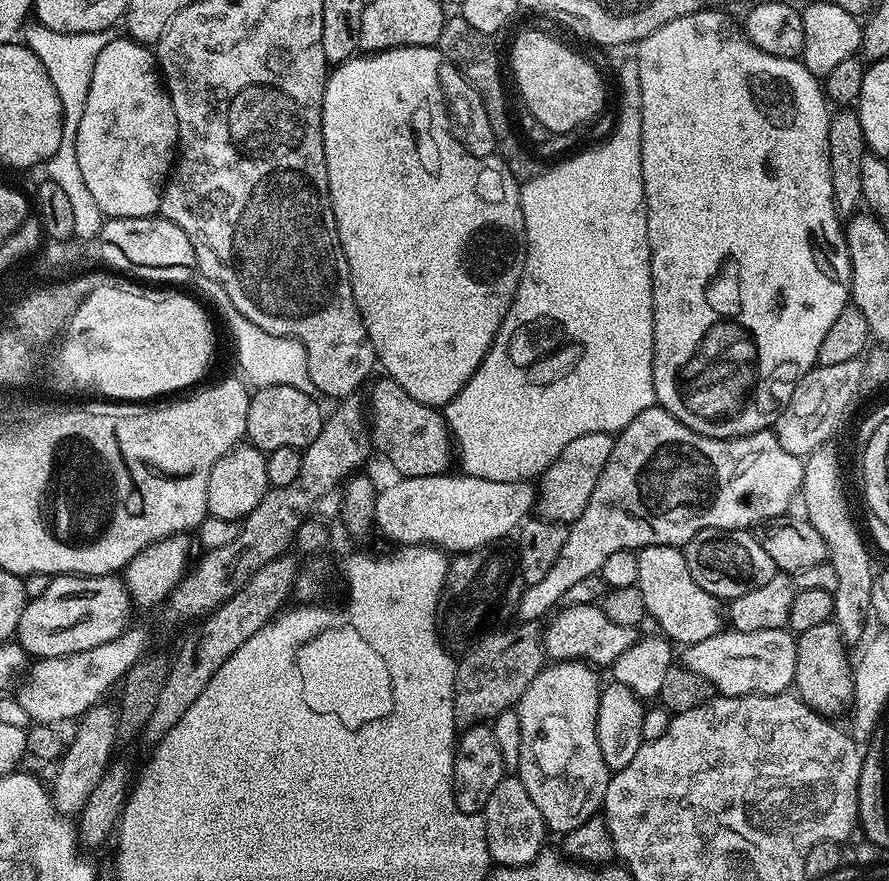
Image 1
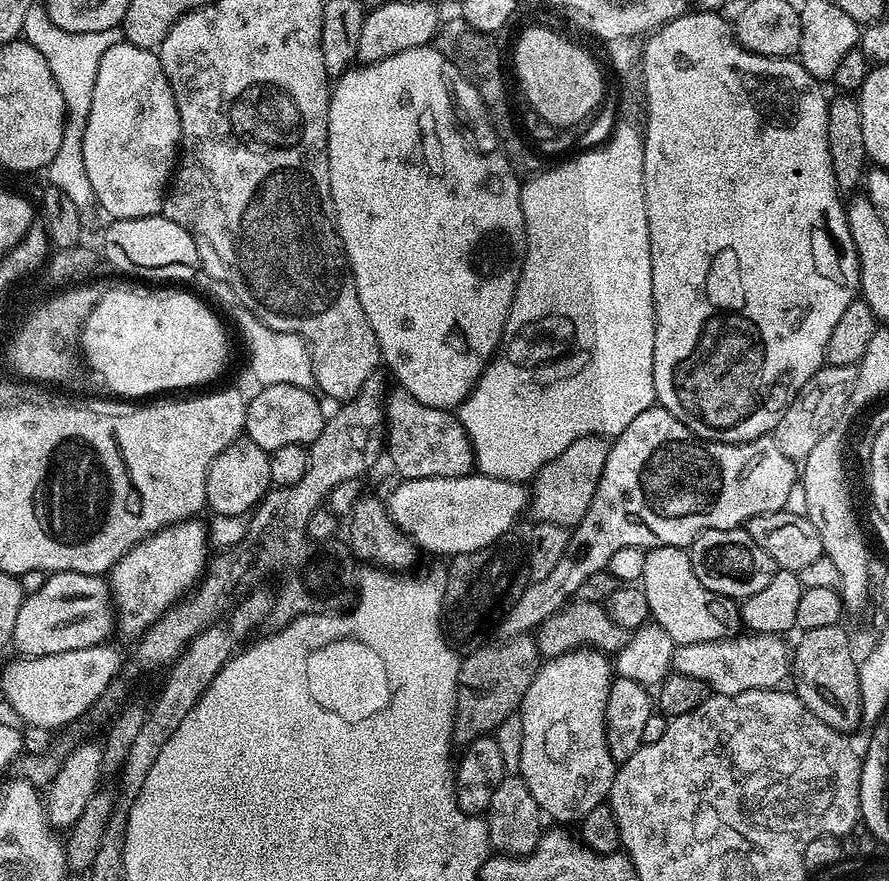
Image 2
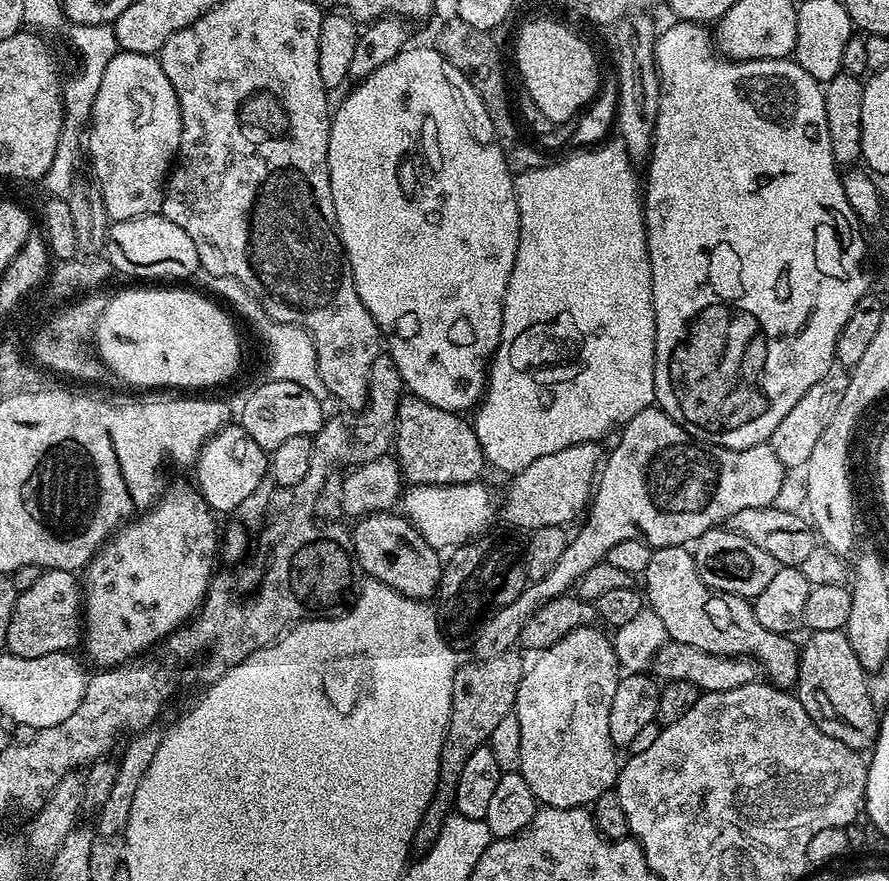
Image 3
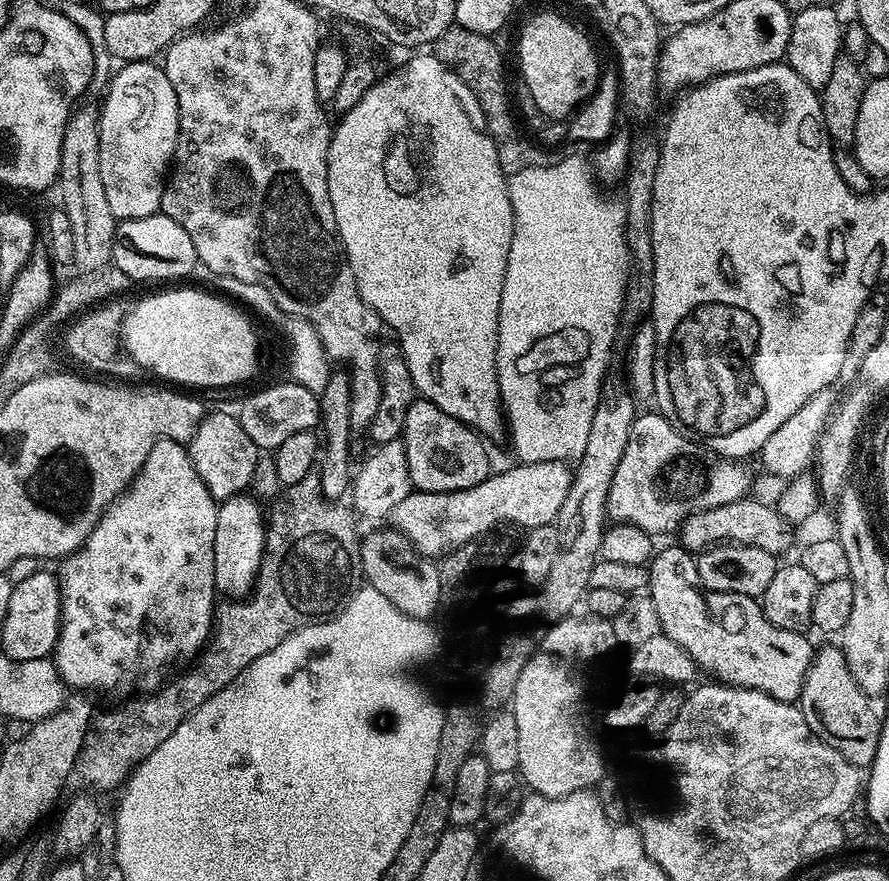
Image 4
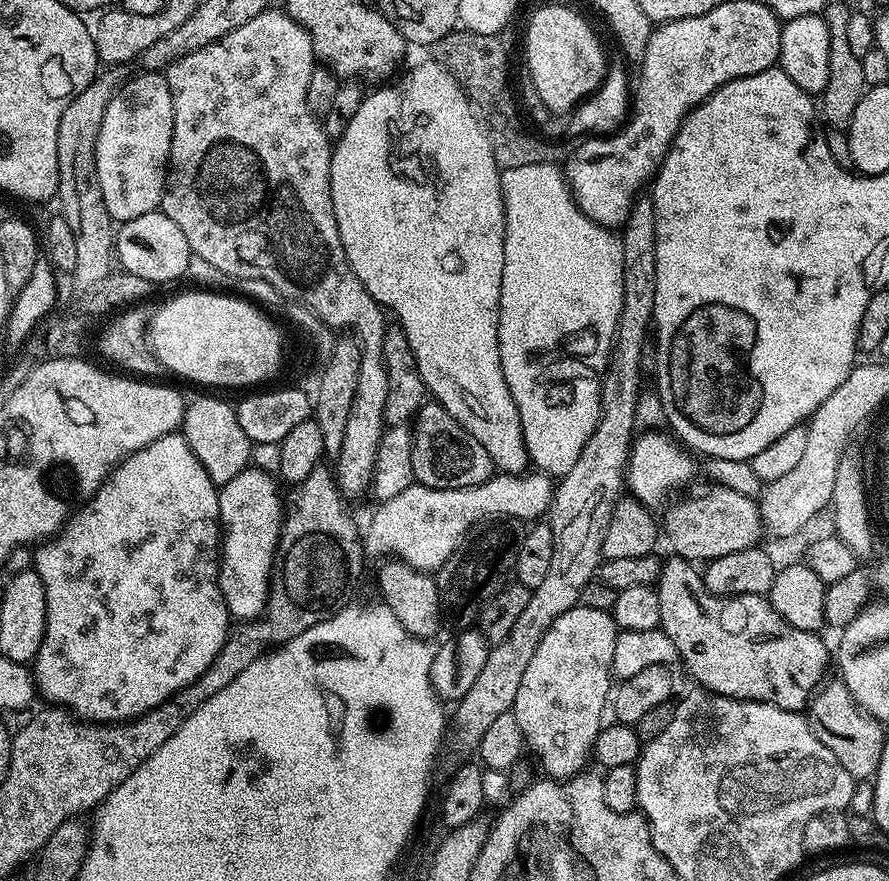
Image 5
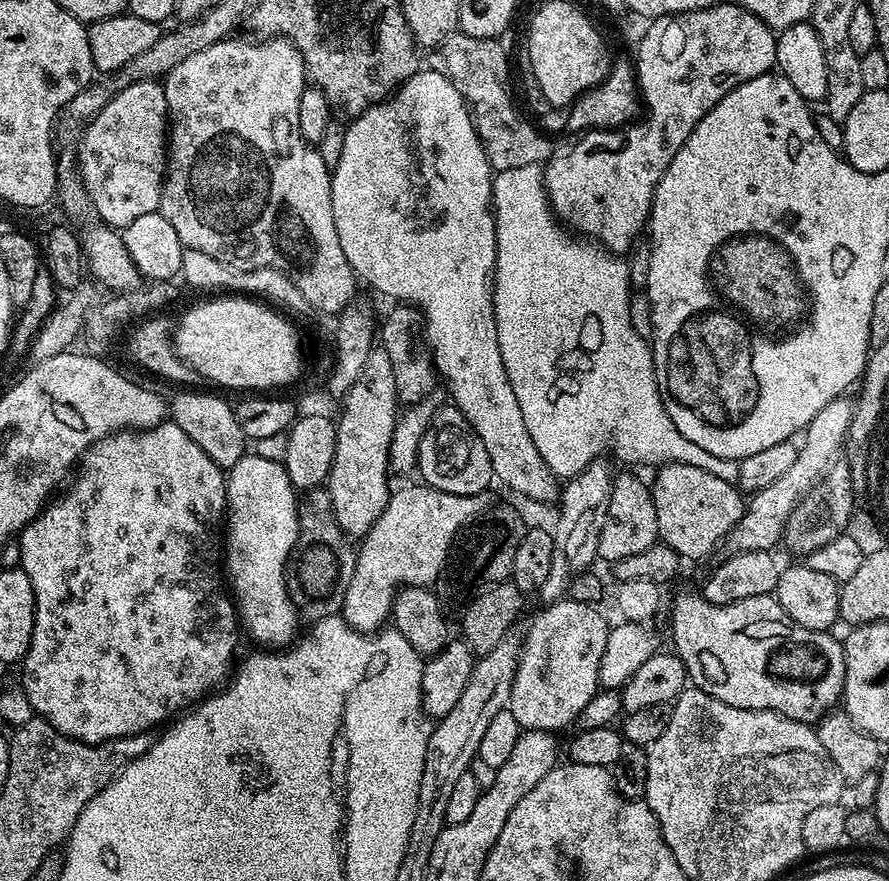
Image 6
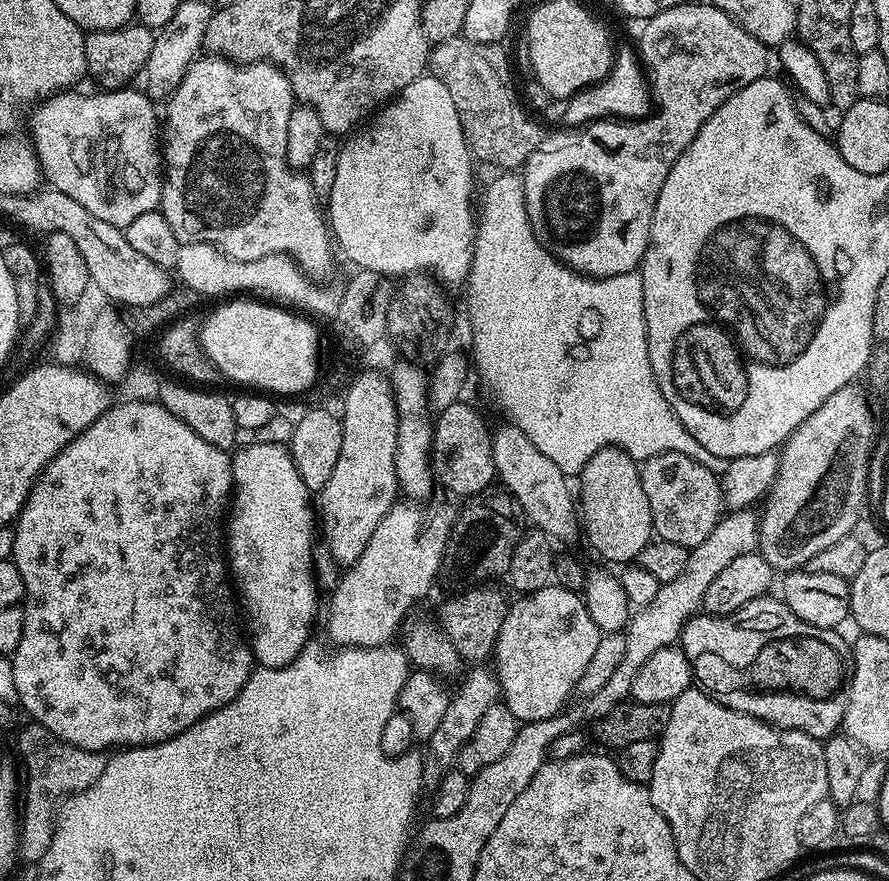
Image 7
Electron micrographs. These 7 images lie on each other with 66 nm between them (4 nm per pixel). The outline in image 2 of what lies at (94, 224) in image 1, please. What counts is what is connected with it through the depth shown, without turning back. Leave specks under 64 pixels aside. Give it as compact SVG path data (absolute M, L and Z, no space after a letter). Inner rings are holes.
M33 2L30 10L26 10L23 39L46 58L46 66L50 66L50 74L54 74L54 82L58 82L58 90L62 90L64 103L64 129L62 130L62 146L58 146L58 154L48 163L47 183L53 188L62 190L73 200L74 206L81 210L97 207L96 195L90 186L90 178L86 178L86 162L82 162L82 138L86 132L86 122L90 118L90 102L94 102L94 82L98 82L98 65L102 63L102 54L110 50L110 46L121 43L120 28L110 30L94 30L86 34L74 34L54 26L50 22L48 11L43 3Z

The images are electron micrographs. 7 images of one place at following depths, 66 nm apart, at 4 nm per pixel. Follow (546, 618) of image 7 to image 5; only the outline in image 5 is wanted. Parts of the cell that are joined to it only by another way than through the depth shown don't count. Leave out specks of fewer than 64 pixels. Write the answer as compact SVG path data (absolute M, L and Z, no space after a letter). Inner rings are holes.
M577 606L554 618L538 642L538 650L534 650L534 658L522 674L512 713L522 726L527 751L540 759L545 777L566 780L581 775L588 760L590 764L592 747L605 719L604 708L606 712L614 688L612 662L617 635L611 611Z

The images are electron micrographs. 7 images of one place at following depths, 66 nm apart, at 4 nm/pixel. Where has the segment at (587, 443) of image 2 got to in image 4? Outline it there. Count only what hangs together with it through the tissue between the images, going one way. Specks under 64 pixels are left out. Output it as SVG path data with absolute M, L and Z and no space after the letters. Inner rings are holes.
M551 460L550 462L534 462L533 464L521 464L517 463L516 468L508 468L505 472L497 474L489 474L485 480L478 482L478 486L473 488L467 488L466 490L458 490L457 492L417 492L413 491L406 498L402 498L402 502L398 502L398 506L394 506L392 515L390 517L391 527L395 528L396 531L400 532L407 538L408 541L416 547L416 549L424 556L429 558L440 558L445 554L453 552L455 548L461 548L467 540L474 540L481 534L488 534L493 531L497 526L504 526L508 524L517 524L521 530L527 530L529 528L537 528L538 526L546 526L547 524L553 523L559 517L562 506L566 502L566 498L570 494L572 485L574 483L574 472L565 461L562 460Z

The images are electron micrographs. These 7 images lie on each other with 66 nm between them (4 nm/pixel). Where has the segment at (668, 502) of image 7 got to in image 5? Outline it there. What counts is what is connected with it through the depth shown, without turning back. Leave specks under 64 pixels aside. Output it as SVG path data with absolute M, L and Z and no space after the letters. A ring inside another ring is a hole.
M712 486L709 492L700 492L671 504L667 505L664 520L662 516L662 536L668 539L671 551L683 560L717 560L722 554L734 554L761 543L760 536L765 529L764 521L760 519L759 503L751 496L738 494L738 490Z

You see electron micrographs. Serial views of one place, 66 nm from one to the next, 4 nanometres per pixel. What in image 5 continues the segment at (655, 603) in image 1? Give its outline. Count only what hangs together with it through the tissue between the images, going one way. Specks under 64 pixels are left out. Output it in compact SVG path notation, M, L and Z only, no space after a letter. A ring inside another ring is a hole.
M669 555L669 560L665 559L660 566L659 580L654 587L658 594L658 610L660 611L660 627L664 633L670 638L670 642L674 642L674 646L680 655L679 663L684 664L684 668L697 680L701 689L717 692L719 696L729 696L735 700L761 700L767 704L778 706L782 710L790 710L791 712L803 713L807 709L811 699L816 695L818 689L825 683L826 675L824 671L828 668L828 648L824 645L823 635L807 632L806 630L798 630L798 626L790 626L790 622L786 622L782 617L772 609L772 605L768 603L764 596L716 596L713 592L707 592L704 589L703 575L698 571L697 565L691 560L683 560L681 556Z

